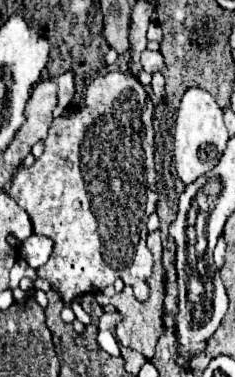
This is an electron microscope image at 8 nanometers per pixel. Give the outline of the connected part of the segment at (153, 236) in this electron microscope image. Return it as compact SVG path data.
M152 231L148 233L148 249L152 251L154 255L154 275L150 277L150 287L152 287L152 295L146 303L140 303L134 299L132 295L132 289L124 289L122 293L116 293L114 297L106 297L104 293L96 293L96 303L100 307L112 303L120 315L122 315L122 321L118 323L116 327L116 339L120 341L120 345L124 347L130 347L130 349L136 349L140 351L146 359L152 359L154 357L154 349L156 349L156 343L158 339L162 337L166 325L164 325L164 267L162 267L162 243L160 243L160 231Z

